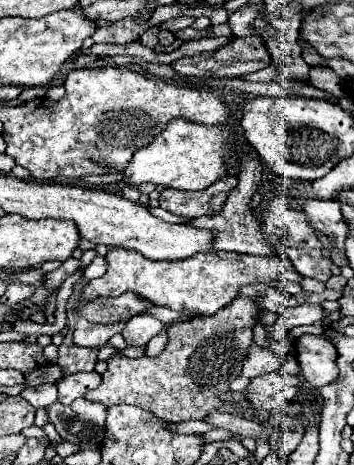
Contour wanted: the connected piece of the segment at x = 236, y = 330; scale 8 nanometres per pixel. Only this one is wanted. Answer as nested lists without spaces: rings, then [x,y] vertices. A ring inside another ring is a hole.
[[[238,297],[212,317],[170,323],[166,327],[168,343],[158,357],[130,359],[116,355],[108,359],[100,387],[88,391],[84,397],[94,403],[100,401],[104,407],[120,403],[136,405],[170,423],[204,419],[204,415],[222,407],[218,395],[226,393],[230,381],[240,375],[244,355],[252,345],[252,327],[260,323],[258,311],[258,303]]]

